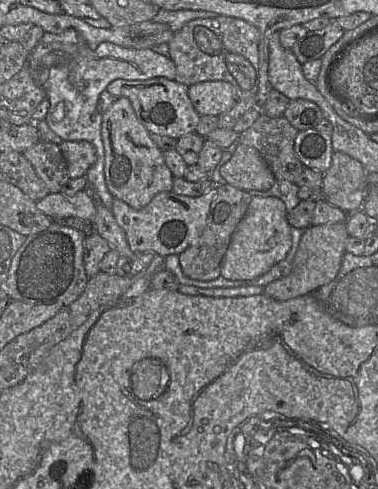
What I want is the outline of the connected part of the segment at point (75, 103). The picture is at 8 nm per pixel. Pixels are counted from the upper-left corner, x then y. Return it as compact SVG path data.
M70 28L61 33L45 32L35 48L28 54L26 66L35 83L45 90L46 98L50 101L45 120L51 130L62 141L86 140L95 147L97 159L85 174L87 189L93 194L98 203L110 209L114 197L109 192L105 183L101 114L96 109L98 97L106 89L107 85L115 79L145 80L153 77L175 79L176 69L173 61L169 56L157 53L152 48L133 49L111 42L102 42L95 49L92 49L75 29Z

